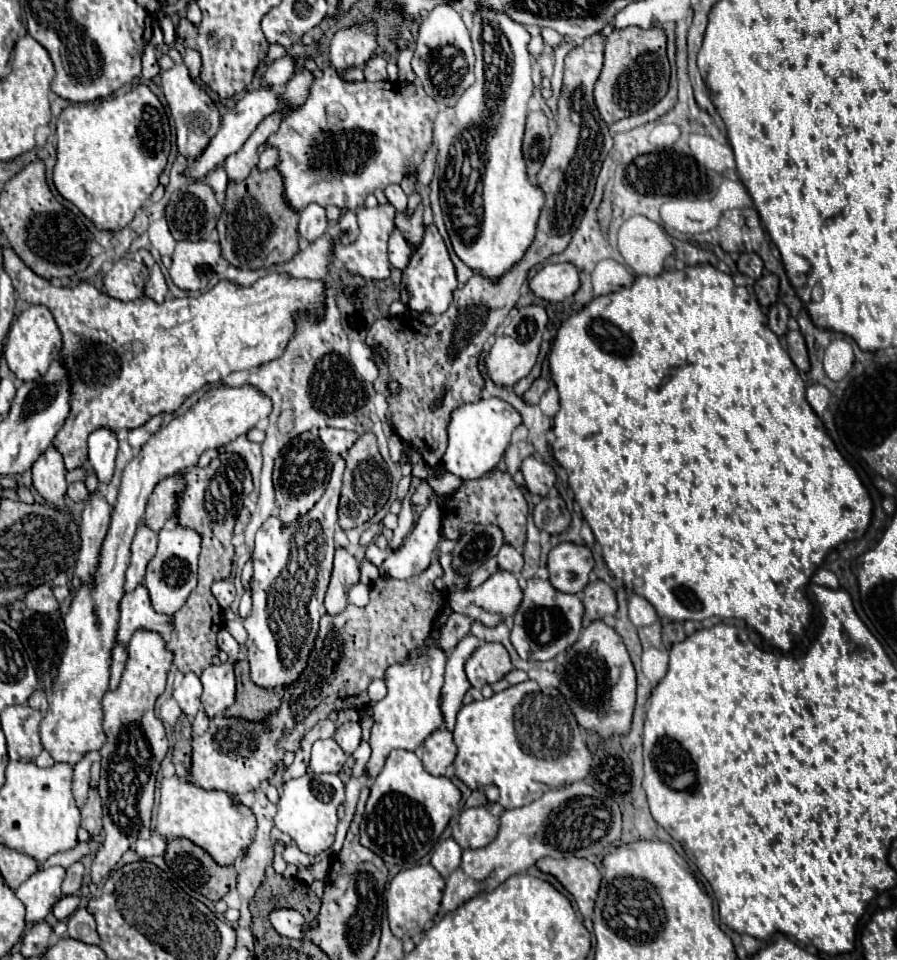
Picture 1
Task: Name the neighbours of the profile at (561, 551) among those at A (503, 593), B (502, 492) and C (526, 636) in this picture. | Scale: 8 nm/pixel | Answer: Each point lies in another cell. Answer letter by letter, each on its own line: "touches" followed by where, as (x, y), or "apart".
A: apart
B: apart
C: touches (560, 590)

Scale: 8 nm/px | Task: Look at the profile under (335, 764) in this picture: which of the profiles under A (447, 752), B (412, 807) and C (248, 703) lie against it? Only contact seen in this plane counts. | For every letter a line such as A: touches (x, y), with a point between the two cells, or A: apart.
A: apart
B: apart
C: apart

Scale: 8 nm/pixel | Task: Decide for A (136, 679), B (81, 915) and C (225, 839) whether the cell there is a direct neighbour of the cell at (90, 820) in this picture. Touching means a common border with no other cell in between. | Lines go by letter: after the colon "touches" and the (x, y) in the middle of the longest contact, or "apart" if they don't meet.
A: touches (101, 808)
B: apart
C: apart

